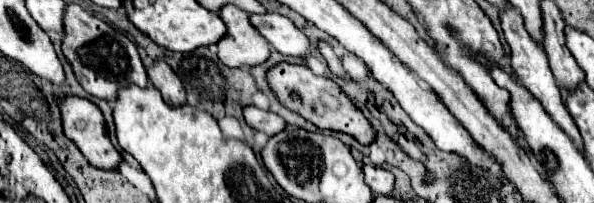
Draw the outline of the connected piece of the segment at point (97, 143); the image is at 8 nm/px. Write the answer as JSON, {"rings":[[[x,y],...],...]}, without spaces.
{"rings":[[[65,97],[65,99],[59,99],[59,101],[61,101],[65,135],[69,135],[69,139],[73,139],[77,143],[77,147],[81,149],[81,153],[87,157],[87,161],[93,167],[99,167],[99,169],[105,169],[105,171],[117,171],[119,165],[123,163],[123,157],[113,147],[113,143],[107,135],[107,129],[105,129],[103,113],[97,109],[97,105],[89,99],[81,99],[81,97]]]}

